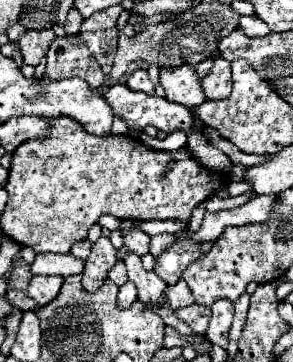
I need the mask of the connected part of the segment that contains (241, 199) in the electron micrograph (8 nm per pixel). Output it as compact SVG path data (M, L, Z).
M243 194L243 196L237 196L237 198L221 199L217 196L212 196L205 201L205 206L209 212L218 212L220 210L237 208L247 204L249 202L249 196Z

